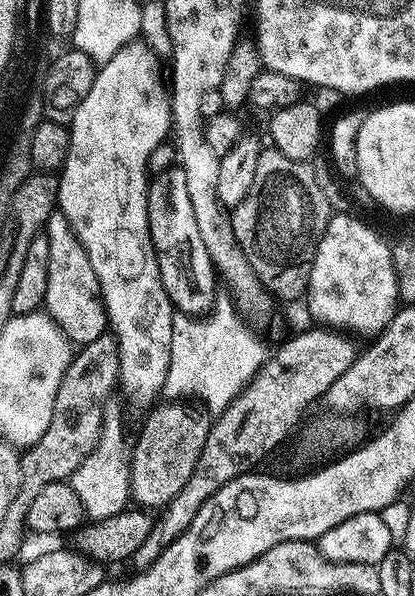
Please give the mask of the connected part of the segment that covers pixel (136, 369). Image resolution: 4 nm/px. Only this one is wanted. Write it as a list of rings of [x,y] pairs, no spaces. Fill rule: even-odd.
[[[135,41],[124,45],[116,57],[97,68],[88,97],[80,101],[68,124],[70,148],[58,175],[57,210],[66,218],[71,231],[88,253],[92,269],[96,269],[108,327],[118,343],[120,391],[126,394],[132,406],[141,409],[149,408],[159,398],[158,391],[160,395],[166,386],[166,375],[170,371],[172,325],[176,314],[160,281],[158,254],[154,252],[148,229],[146,200],[150,155],[161,143],[167,142],[172,131],[170,93],[164,75],[162,79],[161,62],[163,60],[158,52],[149,43]]]

